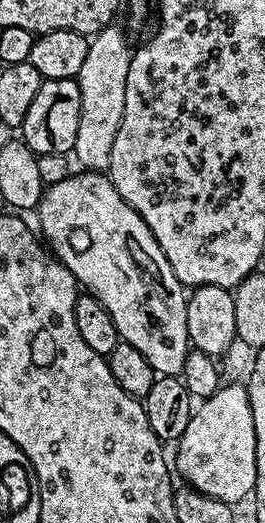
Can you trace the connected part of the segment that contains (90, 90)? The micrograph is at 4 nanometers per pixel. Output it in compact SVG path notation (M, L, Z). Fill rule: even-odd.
M112 23L90 38L89 55L85 55L85 64L77 78L81 87L81 123L77 123L77 143L73 157L87 171L106 171L109 167L109 155L113 155L113 139L117 139L117 127L121 127L121 115L125 111L125 78L129 75L133 49L127 46L127 37L117 26Z

